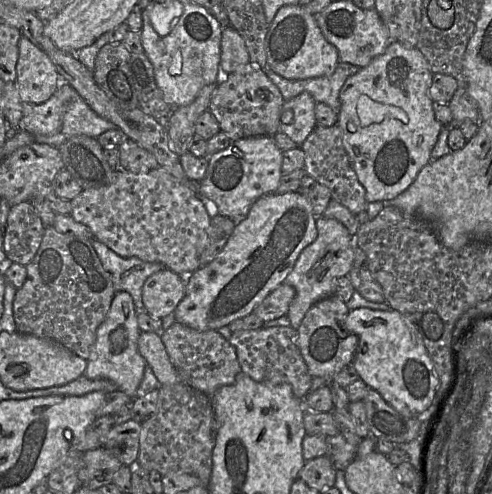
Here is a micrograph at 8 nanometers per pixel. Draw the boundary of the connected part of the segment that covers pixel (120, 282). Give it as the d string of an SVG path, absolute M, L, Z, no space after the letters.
M96 239L91 243L104 269L111 277L115 292L129 293L136 312L146 312L142 300L142 287L148 277L166 267L160 263L145 262L136 257L121 257Z

